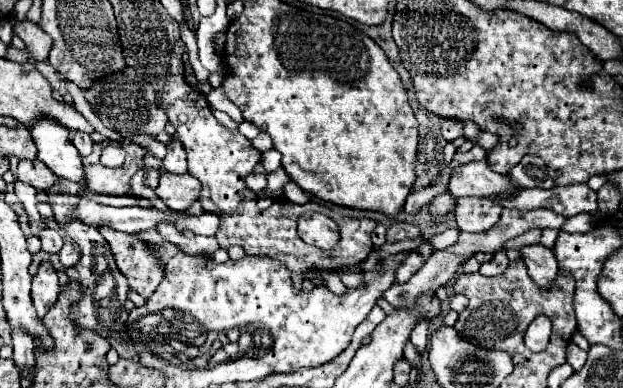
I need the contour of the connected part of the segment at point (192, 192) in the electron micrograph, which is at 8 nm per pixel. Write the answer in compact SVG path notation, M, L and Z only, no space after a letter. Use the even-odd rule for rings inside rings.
M163 172L159 186L155 194L171 208L177 212L183 212L189 208L195 200L199 200L201 194L201 182L189 174L171 174Z

